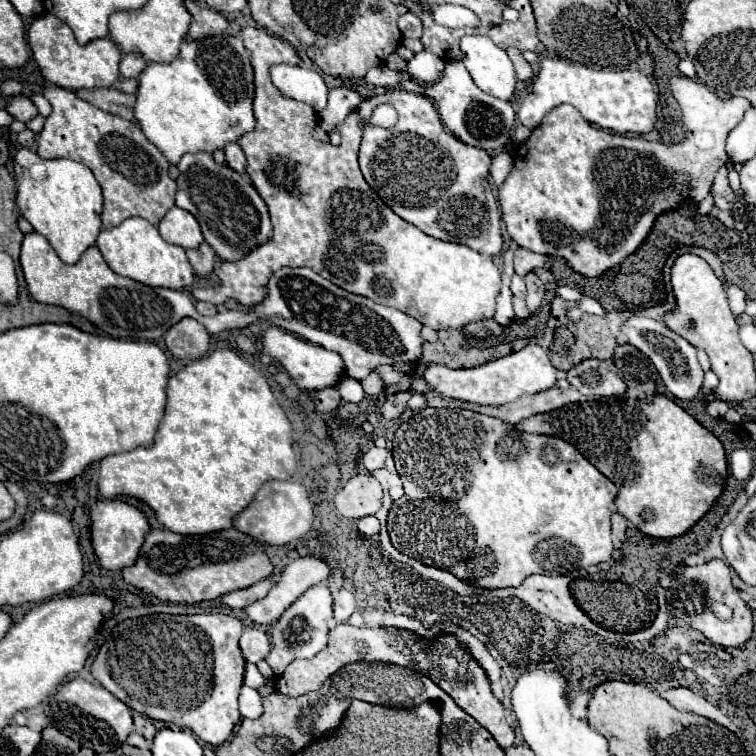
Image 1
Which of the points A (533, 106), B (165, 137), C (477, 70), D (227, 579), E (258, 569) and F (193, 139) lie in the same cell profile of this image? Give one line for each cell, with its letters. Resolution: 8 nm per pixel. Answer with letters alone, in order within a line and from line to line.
A
B F
C
D E

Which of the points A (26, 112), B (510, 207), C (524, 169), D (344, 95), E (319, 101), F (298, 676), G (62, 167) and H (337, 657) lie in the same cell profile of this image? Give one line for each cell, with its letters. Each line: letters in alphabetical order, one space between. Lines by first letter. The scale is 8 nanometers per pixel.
A
B C
D
E
F H
G

